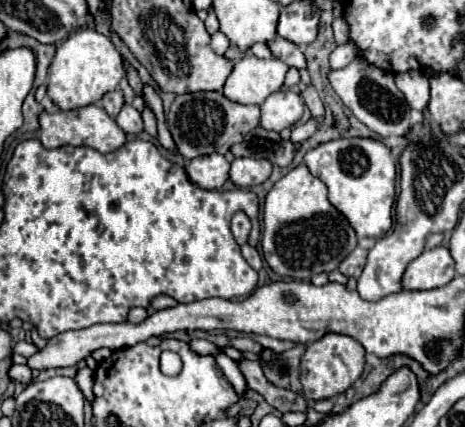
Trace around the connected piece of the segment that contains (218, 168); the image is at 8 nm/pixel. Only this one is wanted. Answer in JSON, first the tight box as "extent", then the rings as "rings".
{"extent":[187,153,229,191],"rings":[[[219,153],[191,159],[187,163],[187,175],[189,179],[193,179],[195,185],[203,189],[209,189],[209,191],[221,189],[229,179],[229,161]]]}

